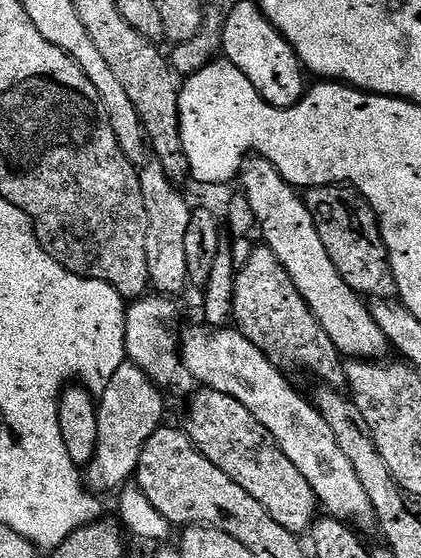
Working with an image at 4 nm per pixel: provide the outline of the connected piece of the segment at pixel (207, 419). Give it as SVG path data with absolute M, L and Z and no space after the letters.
M209 388L199 391L190 402L190 411L184 423L194 447L240 484L244 492L252 496L252 500L260 500L276 524L288 528L288 532L293 534L305 535L313 527L320 510L312 484L300 476L296 464L284 456L268 428L264 428L264 424L260 424L260 420L256 420L256 416L248 412L244 404L240 404L240 400L232 400L232 396Z

